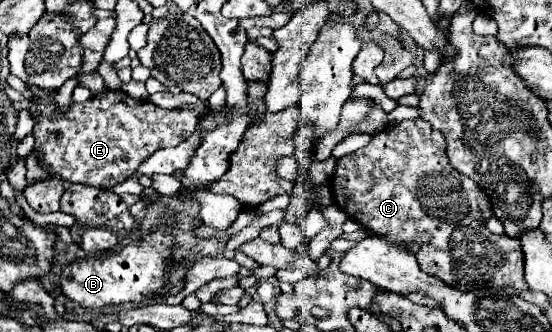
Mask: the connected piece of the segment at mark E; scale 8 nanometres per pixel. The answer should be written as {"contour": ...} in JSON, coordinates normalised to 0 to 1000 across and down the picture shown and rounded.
{"contour":[[[58,262],[62,286],[62,322],[54,334],[65,352],[62,377],[62,413],[65,437],[62,455],[72,479],[72,497],[91,521],[91,527],[112,527],[116,545],[123,551],[156,551],[170,563],[207,563],[232,533],[246,521],[246,503],[254,503],[257,485],[264,485],[275,461],[283,461],[293,443],[315,443],[330,419],[344,413],[355,395],[359,377],[359,334],[351,328],[293,328],[272,304],[250,304],[228,286],[225,274],[188,274],[185,286],[167,292],[159,310],[130,310],[127,334],[120,346],[101,346],[101,316],[98,316],[98,274],[80,274],[69,262]]]}

